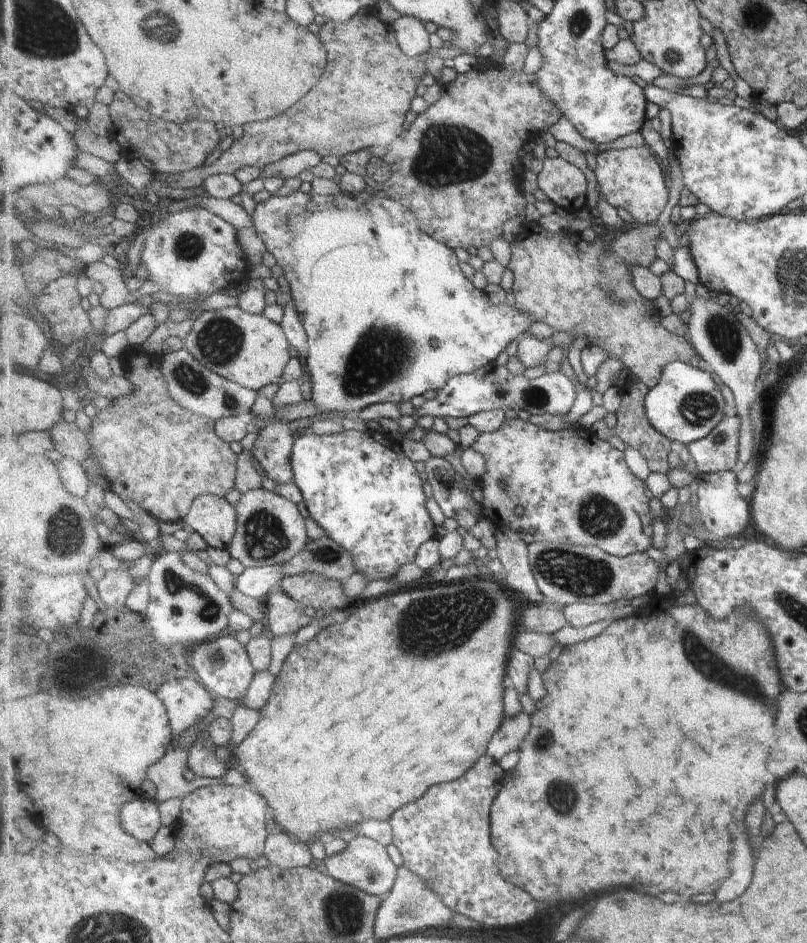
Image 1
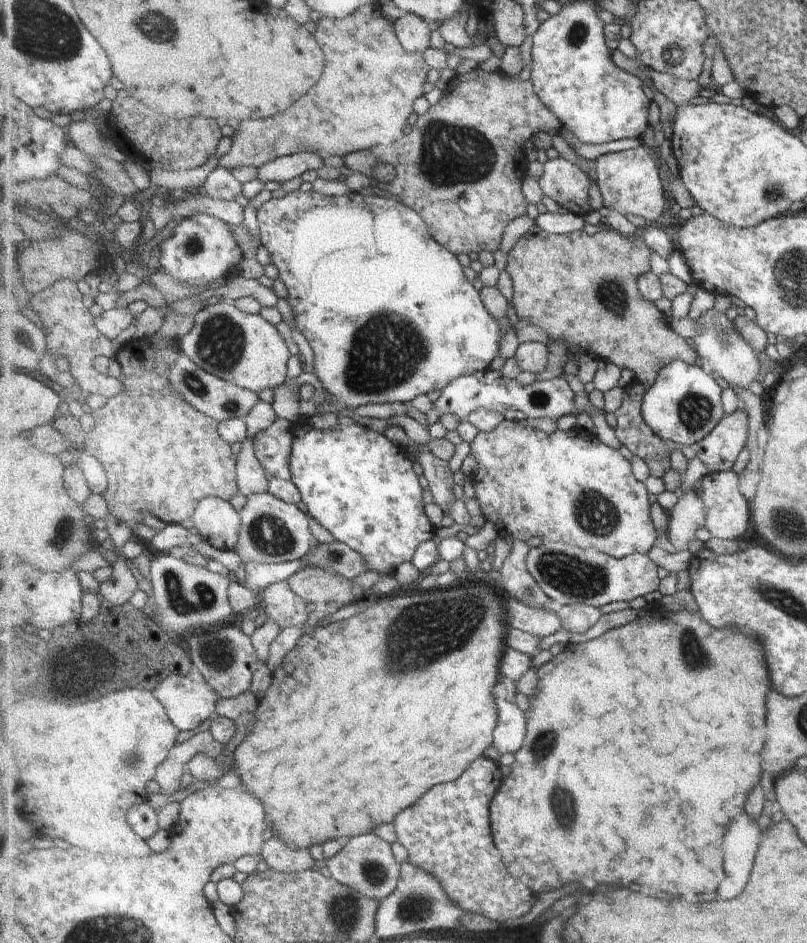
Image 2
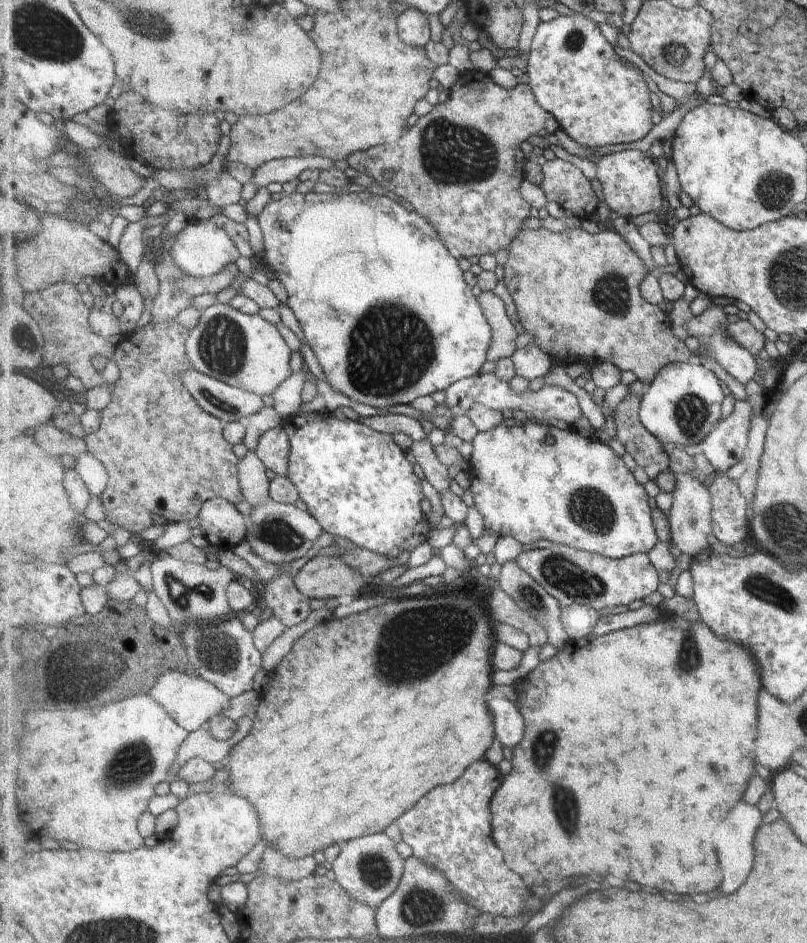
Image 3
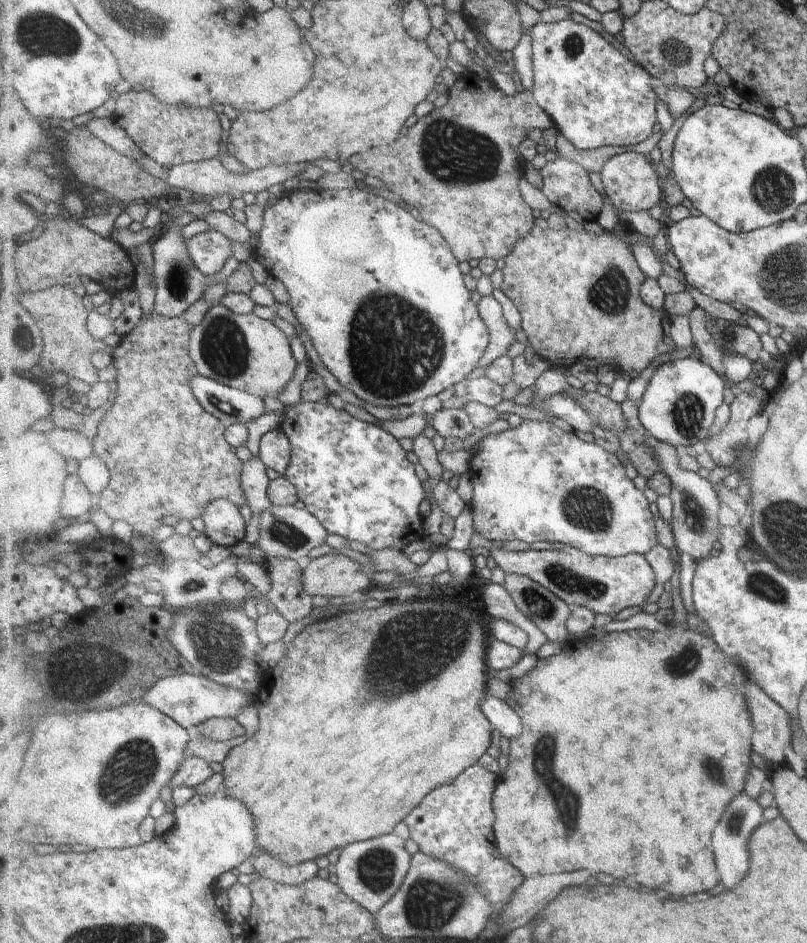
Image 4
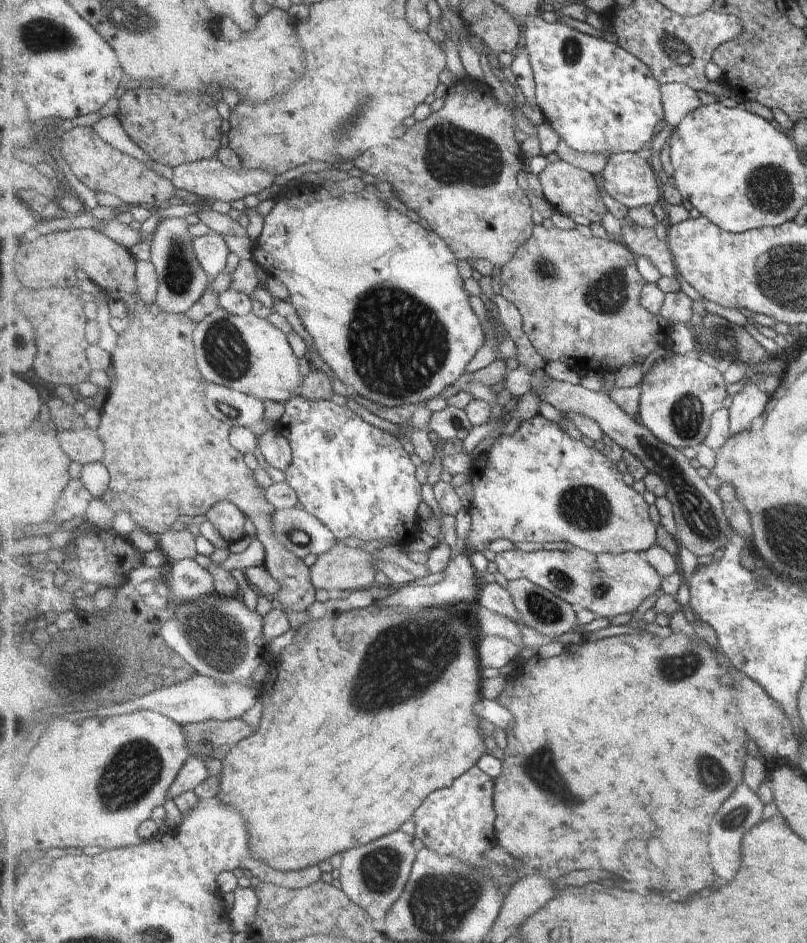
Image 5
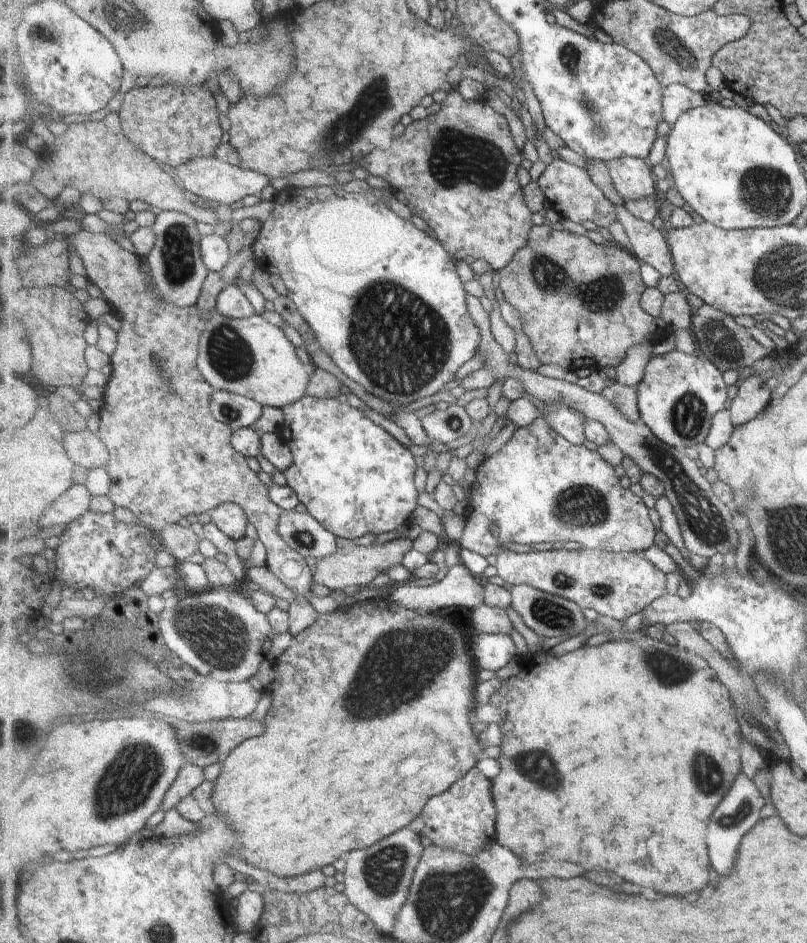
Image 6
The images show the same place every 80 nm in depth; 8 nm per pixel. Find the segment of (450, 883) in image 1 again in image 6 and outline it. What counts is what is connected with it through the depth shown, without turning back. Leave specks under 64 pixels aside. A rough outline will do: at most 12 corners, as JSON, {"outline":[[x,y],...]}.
{"outline":[[471,769],[430,798],[422,830],[442,849],[497,840],[492,779]]}

